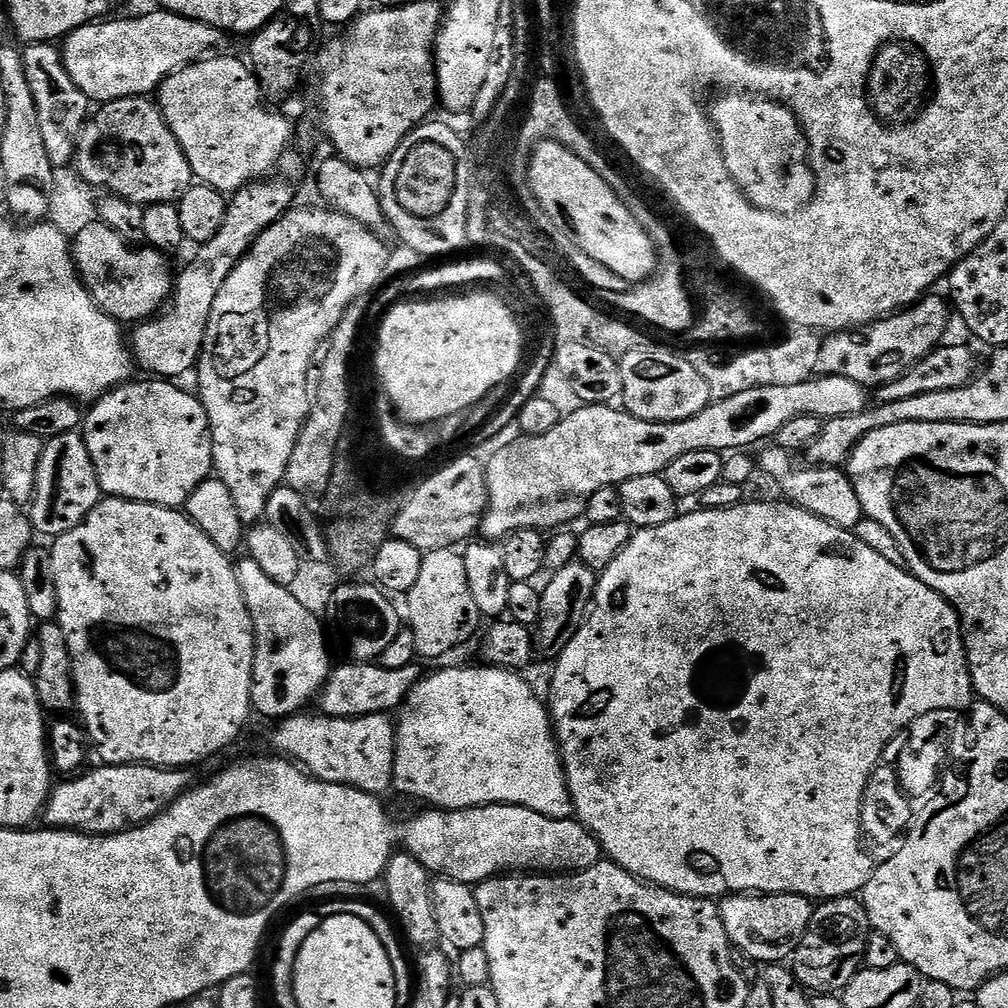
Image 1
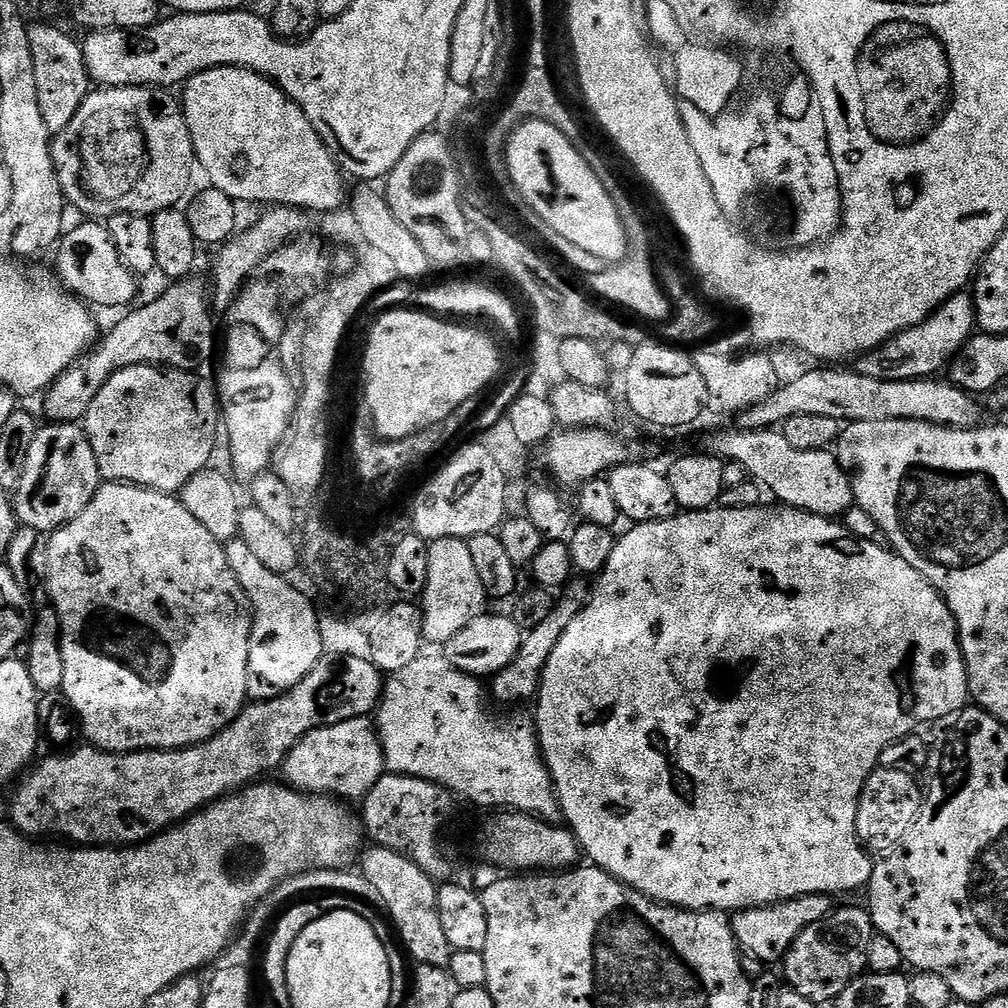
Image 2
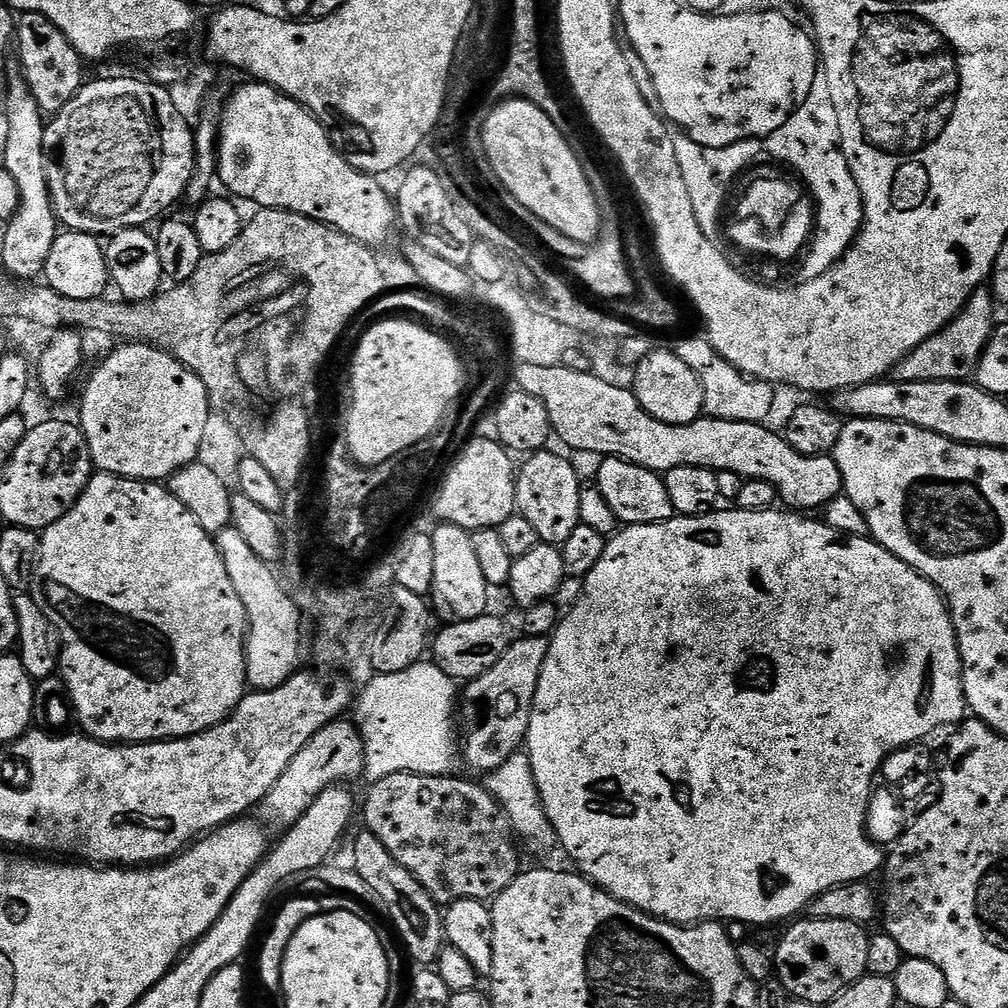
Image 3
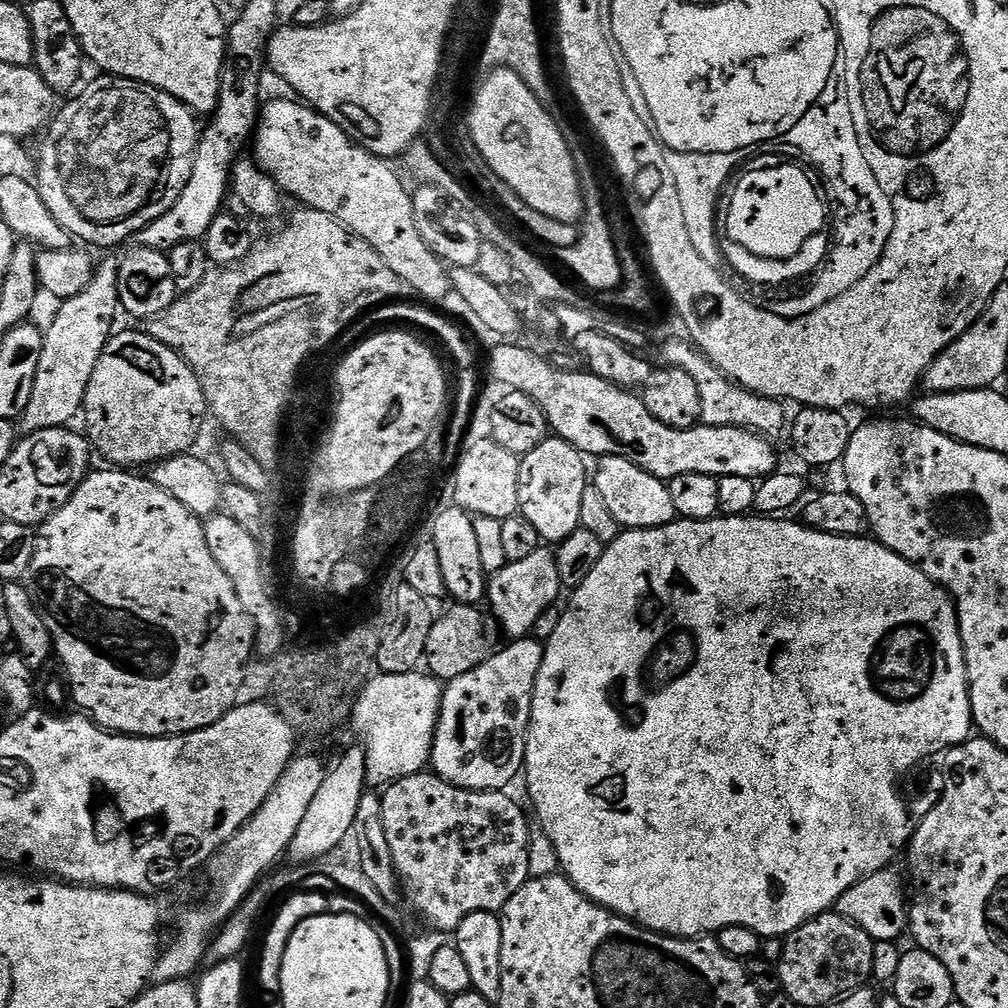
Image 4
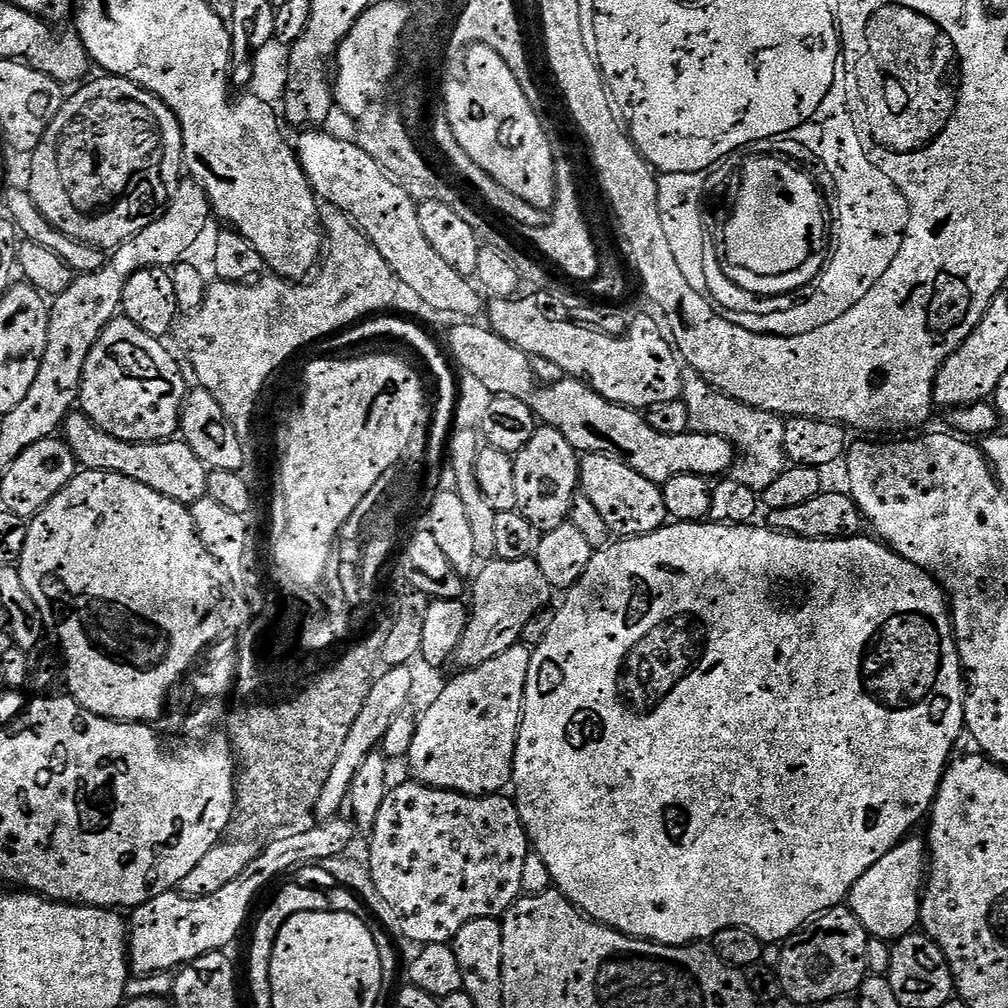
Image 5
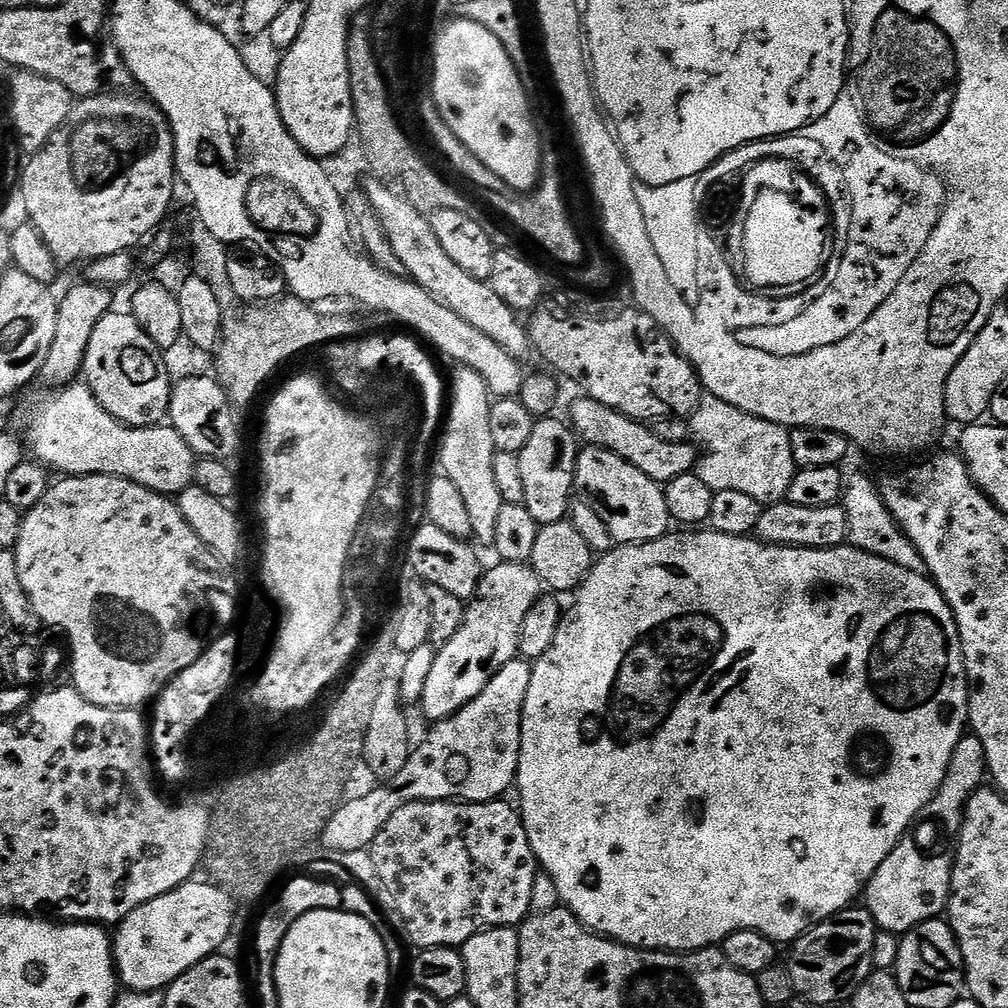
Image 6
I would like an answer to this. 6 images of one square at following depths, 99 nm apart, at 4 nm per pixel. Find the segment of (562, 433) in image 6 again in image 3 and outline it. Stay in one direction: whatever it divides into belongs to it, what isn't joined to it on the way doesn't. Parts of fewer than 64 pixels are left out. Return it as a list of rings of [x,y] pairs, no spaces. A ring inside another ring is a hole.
[[[553,450],[533,452],[527,457],[524,469],[519,469],[516,477],[516,512],[538,530],[542,544],[563,546],[566,538],[574,534],[580,522],[580,489],[582,479],[576,468],[564,456]]]

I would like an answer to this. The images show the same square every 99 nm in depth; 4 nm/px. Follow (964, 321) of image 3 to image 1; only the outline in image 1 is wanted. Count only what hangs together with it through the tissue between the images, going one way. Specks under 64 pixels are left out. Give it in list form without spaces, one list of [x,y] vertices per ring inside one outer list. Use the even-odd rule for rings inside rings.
[[[925,295],[907,310],[900,310],[855,330],[833,331],[823,341],[821,353],[818,354],[819,371],[826,376],[850,378],[850,382],[858,382],[869,390],[878,389],[903,376],[922,358],[941,347],[945,339],[950,304],[943,295],[932,295]]]

